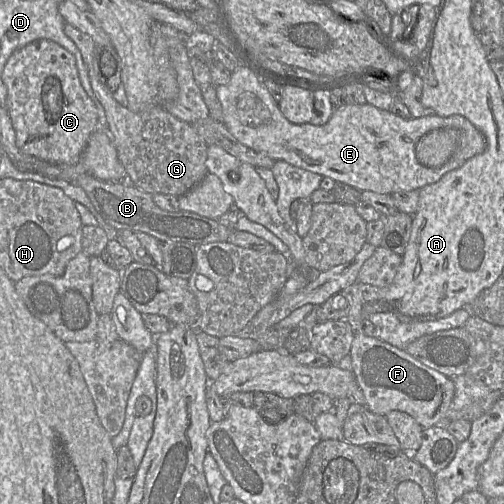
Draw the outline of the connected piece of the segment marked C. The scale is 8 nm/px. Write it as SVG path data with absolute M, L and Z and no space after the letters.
M47 39L31 42L14 51L8 58L2 71L2 81L7 89L5 108L19 150L46 163L74 164L81 160L91 135L98 128L98 112L81 85L73 54Z

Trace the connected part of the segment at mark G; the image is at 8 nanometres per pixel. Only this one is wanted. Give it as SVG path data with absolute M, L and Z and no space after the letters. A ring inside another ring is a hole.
M69 23L64 24L64 32L82 55L92 89L105 110L105 128L112 137L118 159L126 170L129 182L151 195L169 194L176 197L198 185L208 174L205 165L208 145L194 127L170 114L163 105L148 105L138 112L133 112L119 104L94 71L96 44L93 39Z

